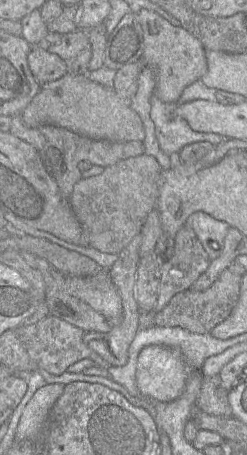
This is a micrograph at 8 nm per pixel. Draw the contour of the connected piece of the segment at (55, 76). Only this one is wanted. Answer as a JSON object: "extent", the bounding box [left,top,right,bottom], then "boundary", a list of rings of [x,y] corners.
{"extent":[27,46,68,85],"boundary":[[[38,46],[31,47],[27,55],[27,64],[40,85],[56,81],[68,72],[67,62]]]}

